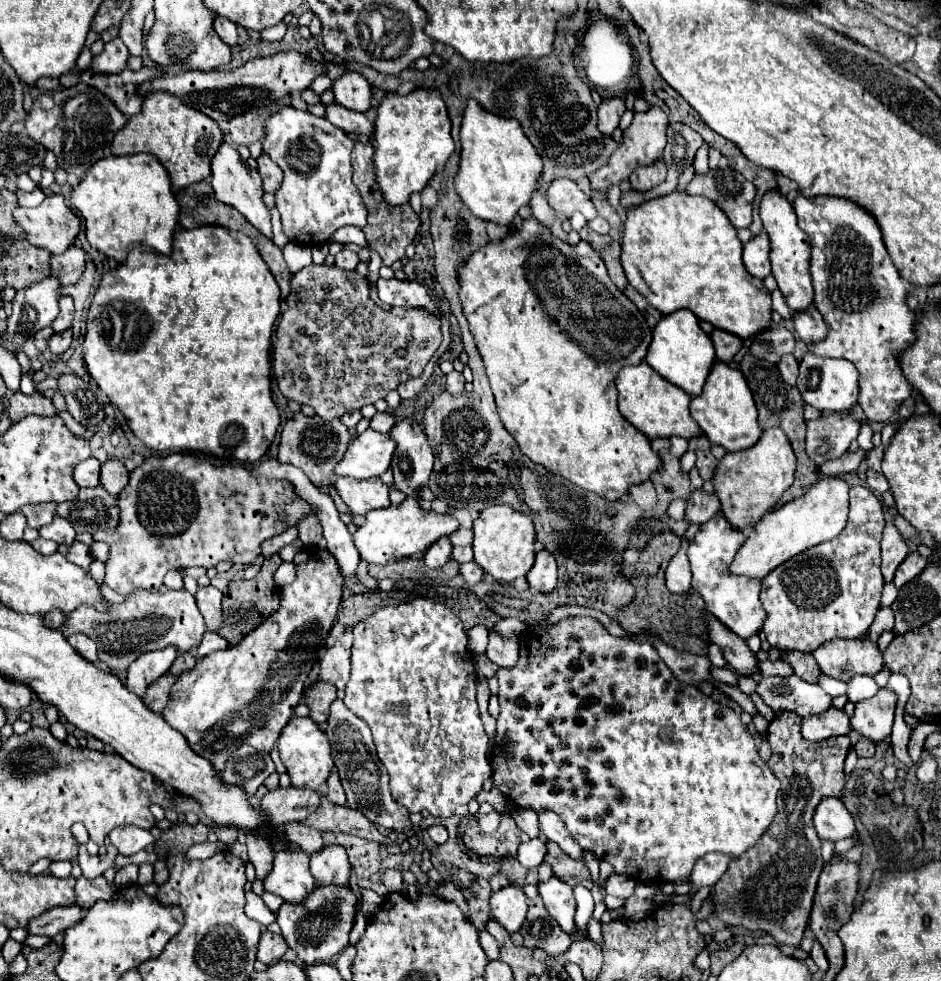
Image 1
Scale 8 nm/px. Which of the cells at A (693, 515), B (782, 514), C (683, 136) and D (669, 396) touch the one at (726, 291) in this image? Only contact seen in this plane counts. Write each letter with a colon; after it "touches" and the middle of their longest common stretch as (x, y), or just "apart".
A: apart
B: apart
C: touches (668, 193)
D: apart

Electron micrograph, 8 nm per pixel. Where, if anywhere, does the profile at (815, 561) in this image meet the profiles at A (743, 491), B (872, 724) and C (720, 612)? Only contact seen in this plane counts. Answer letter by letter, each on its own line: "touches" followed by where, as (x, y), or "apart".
A: apart
B: apart
C: touches (761, 605)

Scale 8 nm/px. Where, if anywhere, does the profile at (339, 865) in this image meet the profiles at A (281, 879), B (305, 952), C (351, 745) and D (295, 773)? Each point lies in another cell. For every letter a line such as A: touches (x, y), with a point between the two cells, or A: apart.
A: touches (309, 869)
B: touches (331, 883)
C: apart
D: apart

